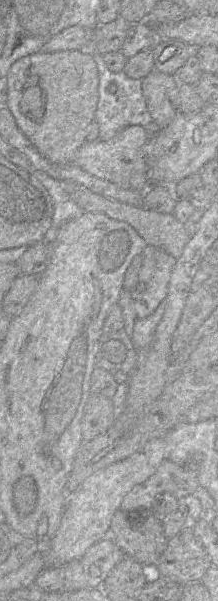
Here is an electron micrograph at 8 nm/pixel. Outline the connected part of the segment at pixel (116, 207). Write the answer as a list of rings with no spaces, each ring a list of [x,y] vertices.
[[[84,187],[75,188],[70,196],[84,212],[103,213],[111,219],[129,224],[144,239],[147,245],[160,248],[176,259],[182,255],[184,247],[191,237],[187,233],[184,223],[178,221],[173,213],[159,213],[148,210],[142,206],[133,206],[122,203],[94,193]]]

